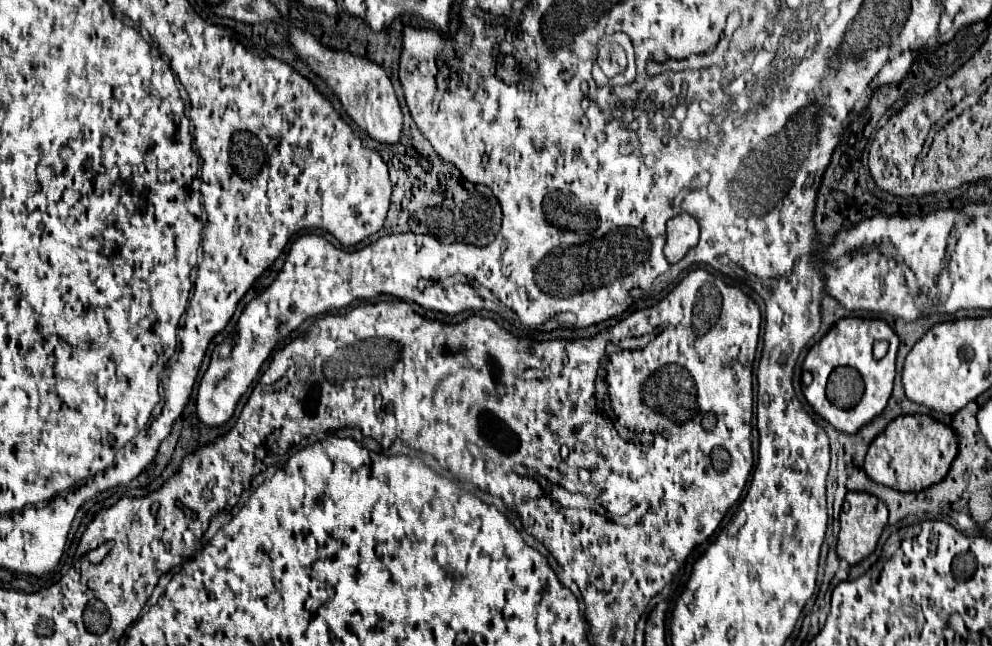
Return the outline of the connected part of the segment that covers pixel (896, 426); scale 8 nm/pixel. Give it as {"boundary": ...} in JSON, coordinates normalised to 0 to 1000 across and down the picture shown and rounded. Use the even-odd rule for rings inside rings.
{"boundary":[[[907,642],[877,686],[871,726],[875,738],[887,751],[903,760],[929,760],[954,738],[964,704],[966,673],[960,661],[938,642]]]}

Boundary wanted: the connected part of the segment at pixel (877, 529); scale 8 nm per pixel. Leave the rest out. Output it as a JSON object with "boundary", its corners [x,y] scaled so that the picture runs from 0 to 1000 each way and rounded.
{"boundary":[[[855,763],[847,794],[847,828],[845,828],[845,862],[855,875],[863,875],[871,862],[875,862],[889,828],[889,819],[895,810],[895,785],[889,772],[877,763]]]}

